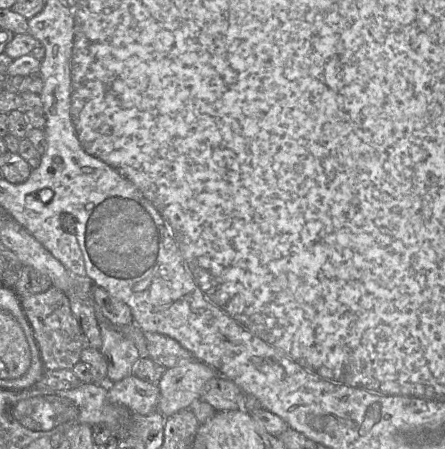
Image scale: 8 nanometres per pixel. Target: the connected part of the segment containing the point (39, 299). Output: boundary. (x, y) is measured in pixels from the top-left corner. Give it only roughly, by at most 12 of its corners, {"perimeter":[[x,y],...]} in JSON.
{"perimeter":[[66,294],[19,298],[44,369],[71,369],[85,339]]}

